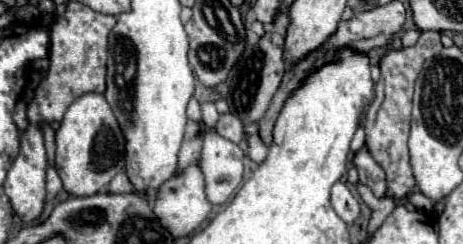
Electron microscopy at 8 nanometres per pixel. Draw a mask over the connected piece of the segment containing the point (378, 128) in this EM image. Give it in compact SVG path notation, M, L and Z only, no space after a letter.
M425 31L421 33L419 41L413 47L389 49L381 61L381 79L375 85L375 97L365 115L365 145L373 159L385 169L387 173L387 195L389 197L407 197L409 191L415 187L415 177L411 175L409 163L409 121L411 121L411 99L413 99L413 83L423 67L425 59L431 59L443 49L441 33Z

